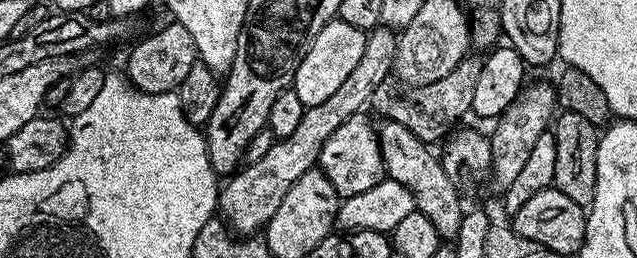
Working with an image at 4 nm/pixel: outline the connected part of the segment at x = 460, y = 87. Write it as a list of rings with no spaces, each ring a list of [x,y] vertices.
[[[477,55],[463,57],[457,67],[449,71],[442,79],[434,83],[416,85],[408,88],[404,97],[389,97],[384,86],[377,88],[369,102],[370,109],[382,118],[397,122],[417,135],[423,142],[433,145],[446,138],[448,133],[464,114],[472,107],[474,89],[477,88],[478,76],[481,75],[482,58]]]

